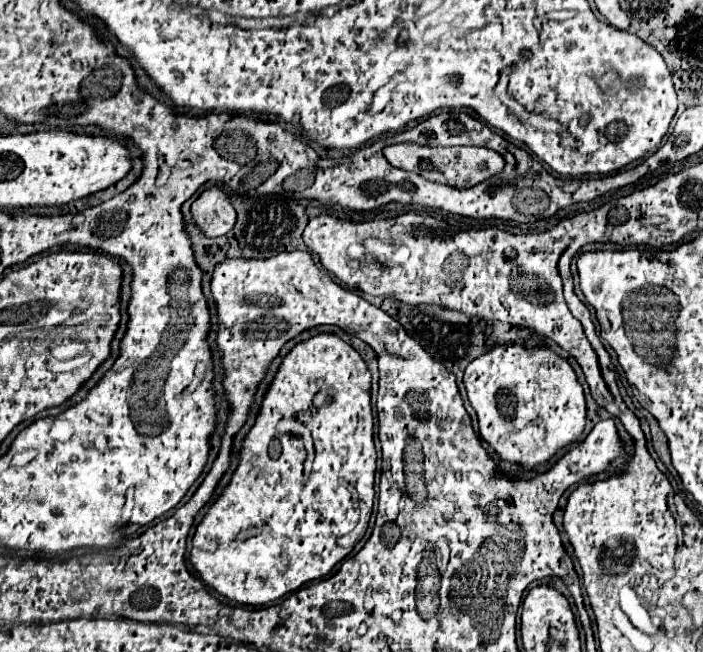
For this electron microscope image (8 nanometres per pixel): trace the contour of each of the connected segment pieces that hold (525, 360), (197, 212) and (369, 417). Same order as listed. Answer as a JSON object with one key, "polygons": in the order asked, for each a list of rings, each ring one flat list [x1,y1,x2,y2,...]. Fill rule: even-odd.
{"polygons":[[[500,345,490,353,474,359,464,373,464,385,470,405,480,423,480,437,498,453,502,461,534,469,552,459,560,449,580,439,586,427,586,399,574,369,566,359,550,349,524,349,522,345]],[[218,187,202,191,192,203,192,219,206,237,226,235,236,223,236,211,226,193]],[[318,333,318,335,314,335,314,337,310,337,310,339,306,339,306,341,300,341,300,343,296,343,292,349,290,349,290,353,286,355,288,359,284,359,282,363,280,363,280,367,278,367,278,371,276,371,276,375,274,375,274,381,270,383,270,389,266,391,266,395,264,395,264,399,262,399,262,409,260,409,260,413,258,413,258,417,256,417,256,423,254,423,254,427,246,433,246,437,244,437,244,441,242,441,242,449,240,449,240,453,238,453,238,467,236,467,236,471,234,471,234,475,232,475,232,479,230,479,230,483,224,487,224,491,220,493,220,497,208,507,208,511,206,511,206,515,204,515,204,519,200,521,200,525,196,527,196,533,194,533,194,539,192,539,192,551,190,551,190,561,192,561,192,565,194,565,194,569,198,571,198,575,202,577,202,581,208,585,208,587,212,587,214,591,218,591,220,595,224,595,226,599,230,599,230,601,236,601,236,603,242,603,242,605,264,605,264,603,270,603,270,601,276,601,276,599,280,599,280,597,284,597,286,593,292,593,292,591,296,591,296,589,300,589,304,583,308,583,308,581,312,581,312,579,320,579,320,577,324,577,326,573,330,573,330,569,338,563,338,561,342,561,348,553,350,553,350,549,346,549,346,547,340,547,338,545,338,537,342,537,342,535,348,535,356,525,358,525,359,519,362,514,361,509,369,509,369,518,370,511,373,507,374,501,374,473,376,473,376,461,377,454,376,449,374,449,374,417,372,414,372,407,370,407,370,371,368,371,368,367,366,367,366,363,362,361,362,357,358,355,358,351,356,349,352,349,348,343,344,343,338,335,334,335,334,333],[316,393,322,393,322,405,320,407,312,407,312,399,314,399,314,395],[310,411,314,411,314,425,312,425,312,435,314,435,314,447,316,447,316,459,314,459,314,467,312,467,312,473,308,475,308,477,304,477,304,461,306,459,306,451,304,448,304,444,301,438,293,435,281,435,279,437,281,443,281,454,278,459,272,459,270,455,268,455,268,443,274,439,274,429,276,429,276,425,278,425,278,421,282,419,282,417,288,417,288,415,296,415,298,419,302,419,304,423,306,423,306,415,310,415]]]}

